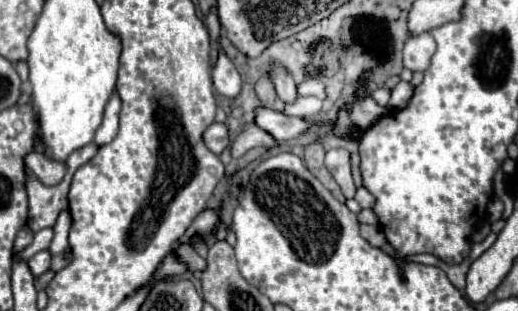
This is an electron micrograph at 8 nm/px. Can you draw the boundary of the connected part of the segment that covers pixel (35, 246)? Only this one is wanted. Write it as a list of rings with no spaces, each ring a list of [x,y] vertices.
[[[42,229],[42,231],[38,231],[36,235],[34,235],[34,243],[30,245],[30,247],[26,247],[26,251],[22,251],[22,259],[30,259],[34,253],[38,253],[38,251],[44,251],[44,249],[48,249],[48,245],[50,245],[50,241],[52,241],[52,237],[54,237],[54,229]]]

